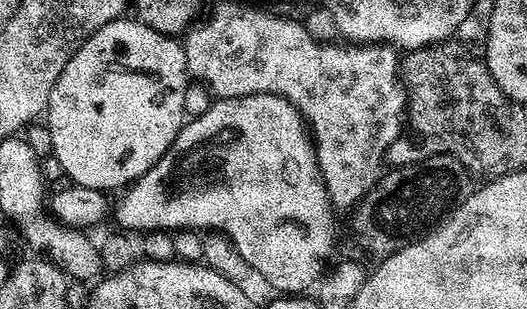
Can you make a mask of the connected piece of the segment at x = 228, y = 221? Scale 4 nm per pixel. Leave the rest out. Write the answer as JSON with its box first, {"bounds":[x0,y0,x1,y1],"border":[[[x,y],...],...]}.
{"bounds":[116,95,338,293],"border":[[[243,95],[233,99],[216,99],[209,105],[206,113],[196,118],[189,118],[185,122],[184,128],[178,133],[178,137],[170,145],[170,149],[160,160],[144,174],[141,179],[135,180],[123,192],[120,199],[120,212],[117,213],[116,219],[121,223],[123,230],[128,233],[143,233],[145,231],[170,231],[177,232],[185,229],[211,229],[213,232],[222,233],[238,249],[242,257],[278,293],[284,291],[304,291],[307,287],[315,288],[318,280],[325,274],[326,266],[324,262],[328,259],[328,254],[338,243],[338,219],[333,214],[333,207],[330,197],[327,196],[327,190],[324,187],[324,178],[320,176],[319,161],[316,160],[316,148],[314,140],[306,126],[306,120],[303,115],[297,111],[295,105],[288,99],[283,99],[280,95]]]}

